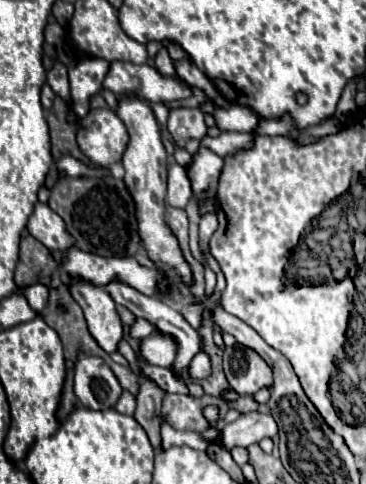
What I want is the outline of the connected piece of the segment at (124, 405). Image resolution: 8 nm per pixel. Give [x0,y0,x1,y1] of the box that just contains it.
[115,392,135,416]

